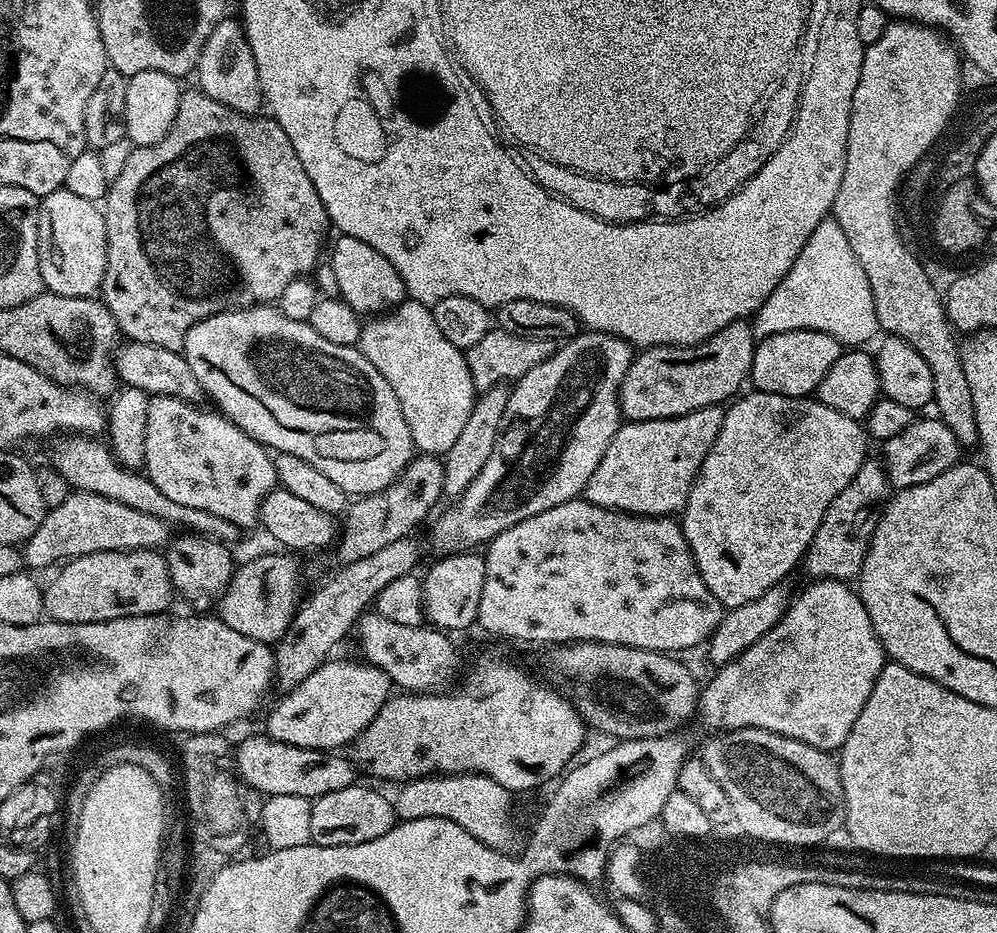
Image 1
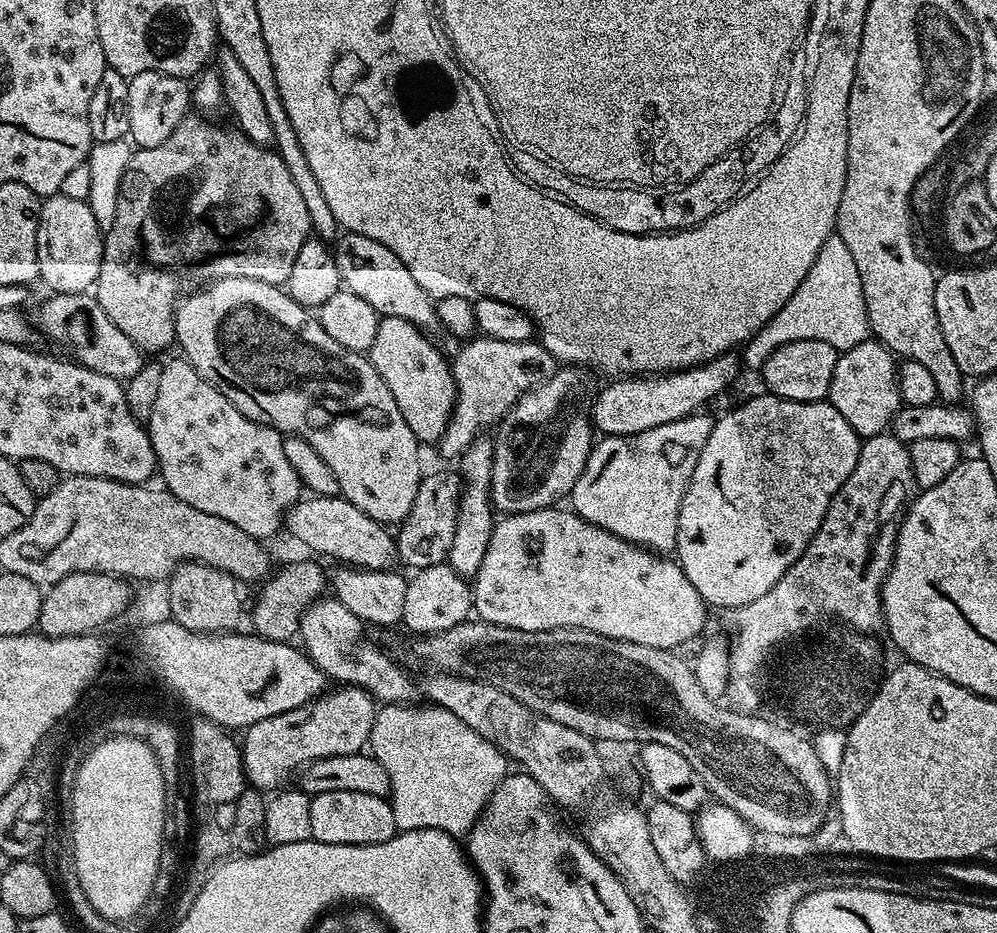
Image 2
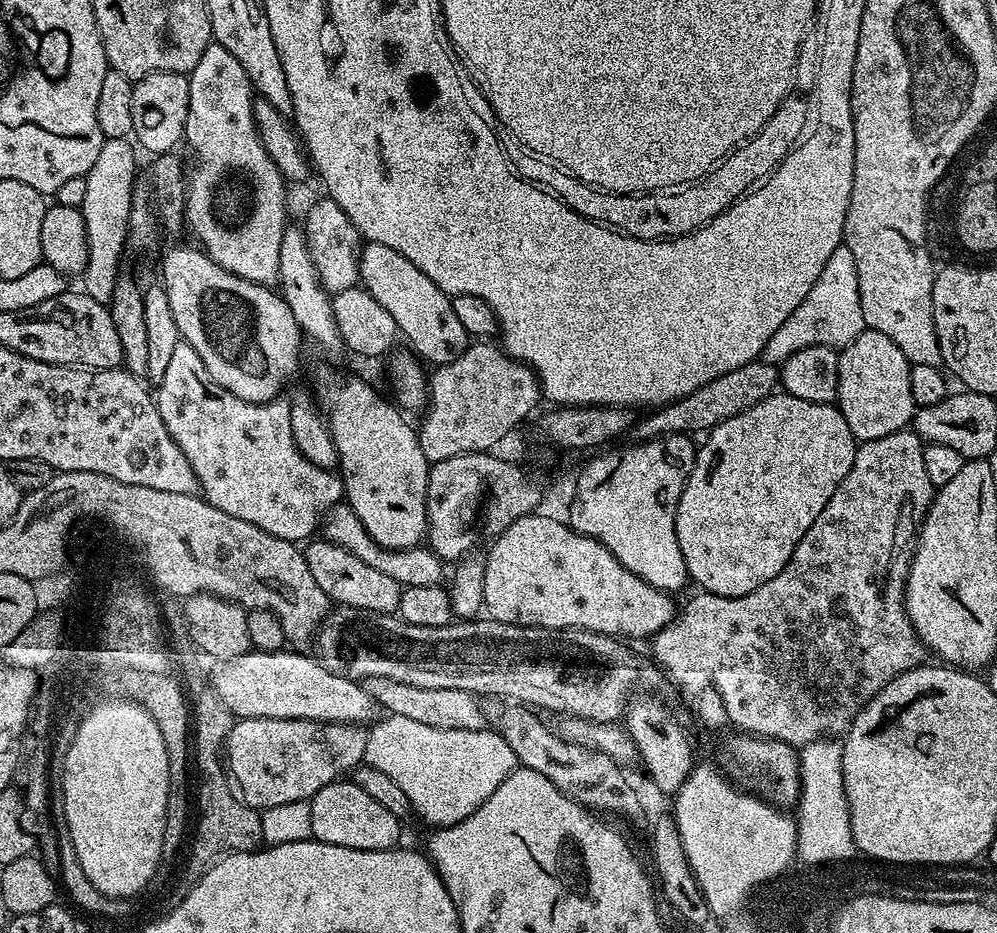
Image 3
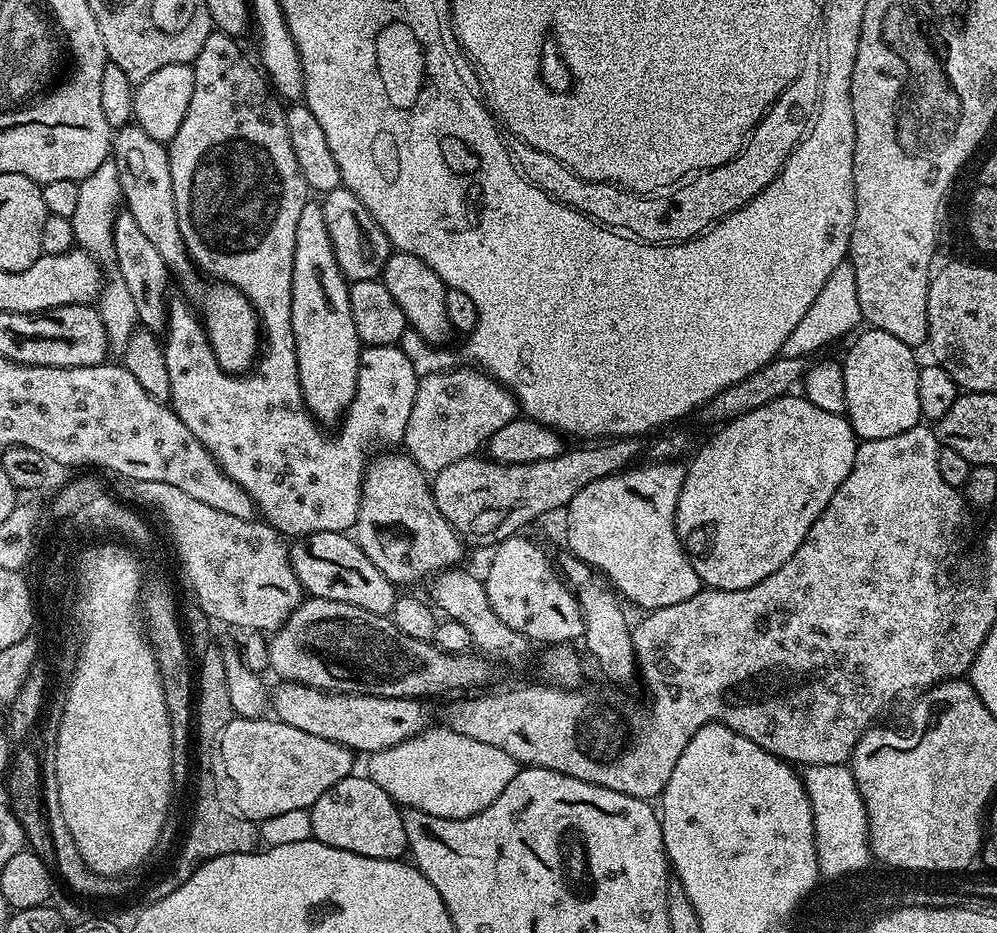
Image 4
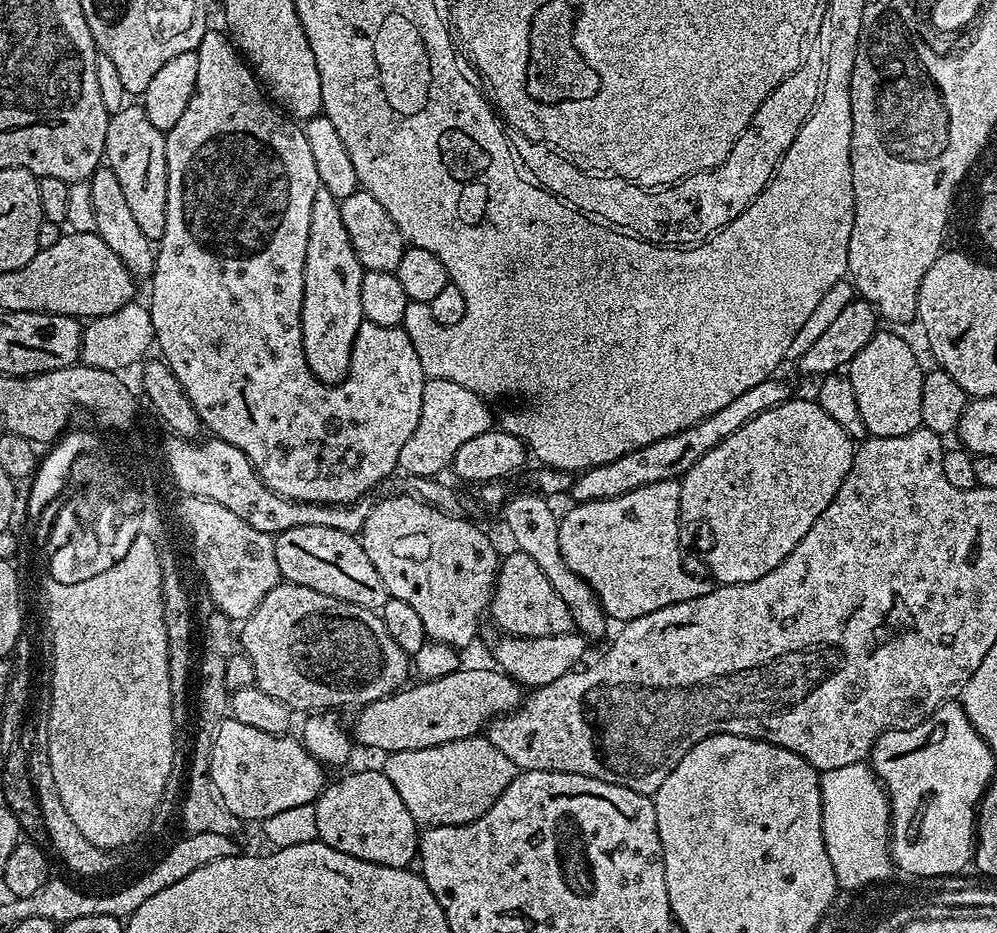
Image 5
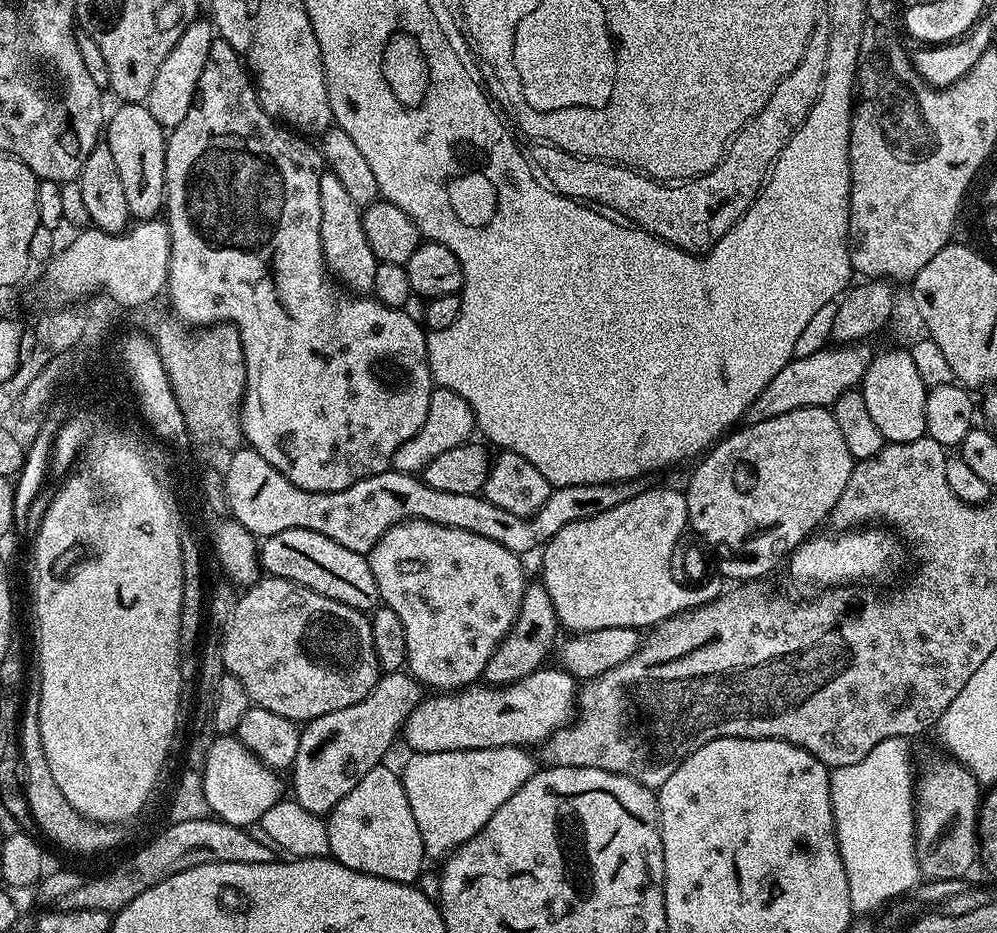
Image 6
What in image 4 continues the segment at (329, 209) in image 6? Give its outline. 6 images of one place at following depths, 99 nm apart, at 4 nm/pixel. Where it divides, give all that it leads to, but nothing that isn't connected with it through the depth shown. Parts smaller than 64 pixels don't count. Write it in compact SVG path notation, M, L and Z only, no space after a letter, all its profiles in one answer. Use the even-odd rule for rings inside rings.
M304 203L302 214L298 214L298 230L294 230L290 322L294 330L298 382L304 395L304 404L317 421L333 420L336 422L343 417L356 398L362 345L358 338L358 330L354 330L354 314L350 314L350 294L348 293L350 281L342 274L338 266L338 258L334 258L334 246L326 230L326 218L322 218L322 203L312 203Z

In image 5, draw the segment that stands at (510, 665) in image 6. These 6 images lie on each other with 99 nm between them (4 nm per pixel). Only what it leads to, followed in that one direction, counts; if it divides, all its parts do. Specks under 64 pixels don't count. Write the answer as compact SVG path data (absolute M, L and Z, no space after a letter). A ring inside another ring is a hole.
M512 550L500 561L500 571L496 574L496 586L492 589L490 616L496 619L501 633L509 636L529 636L542 638L573 631L572 615L562 602L560 595L550 586L546 574L538 570L538 562L525 552Z

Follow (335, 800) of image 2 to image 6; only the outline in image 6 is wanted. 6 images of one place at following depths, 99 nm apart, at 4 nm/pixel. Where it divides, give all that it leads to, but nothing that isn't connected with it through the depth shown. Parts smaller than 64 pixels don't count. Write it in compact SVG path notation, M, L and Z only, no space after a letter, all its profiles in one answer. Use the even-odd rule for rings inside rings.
M387 766L370 770L370 774L366 774L366 778L362 778L362 782L358 782L358 786L354 786L354 790L350 790L350 794L346 794L346 798L327 813L326 843L331 859L342 866L350 866L350 870L374 874L390 882L415 885L426 863L422 834L418 834L418 822L414 822L414 813L410 811L404 781Z

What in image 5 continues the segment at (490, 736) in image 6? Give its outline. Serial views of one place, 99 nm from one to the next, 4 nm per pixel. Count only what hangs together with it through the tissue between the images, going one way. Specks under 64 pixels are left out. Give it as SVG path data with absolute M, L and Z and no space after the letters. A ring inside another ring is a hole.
M461 666L457 672L405 686L391 696L375 700L359 709L360 717L356 720L354 740L364 748L377 748L381 754L401 752L402 750L426 750L430 746L442 746L446 742L458 742L462 738L479 736L493 720L516 711L522 703L522 688L511 680L505 672L495 667L468 668Z

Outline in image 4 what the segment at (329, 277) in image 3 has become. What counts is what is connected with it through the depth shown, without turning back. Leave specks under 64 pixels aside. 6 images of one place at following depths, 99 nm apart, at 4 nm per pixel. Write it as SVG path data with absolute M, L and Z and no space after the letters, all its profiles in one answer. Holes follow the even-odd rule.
M343 186L323 193L322 218L326 218L326 230L334 246L334 258L348 281L375 280L384 271L384 264L392 255L392 243L376 225L376 219L362 206L362 202L351 190Z

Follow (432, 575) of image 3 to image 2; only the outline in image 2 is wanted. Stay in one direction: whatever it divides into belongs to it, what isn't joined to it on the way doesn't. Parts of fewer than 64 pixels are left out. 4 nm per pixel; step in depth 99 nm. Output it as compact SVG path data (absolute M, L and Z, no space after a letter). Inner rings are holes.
M341 495L301 498L283 517L282 524L288 534L306 542L317 557L333 556L344 566L383 572L391 569L398 560L393 533Z

